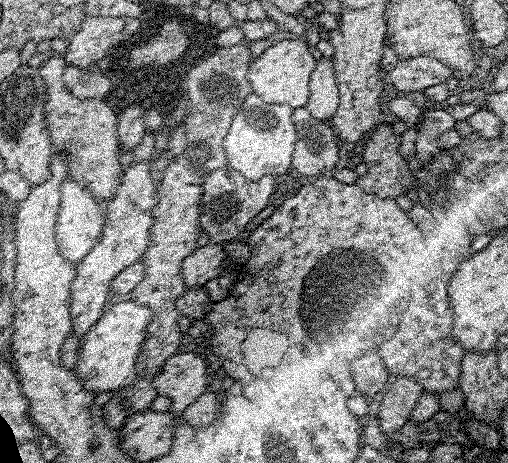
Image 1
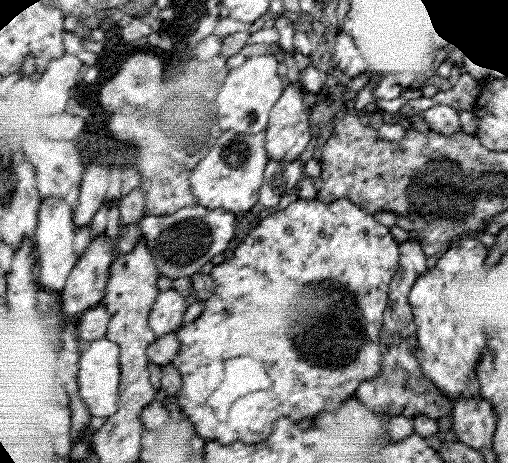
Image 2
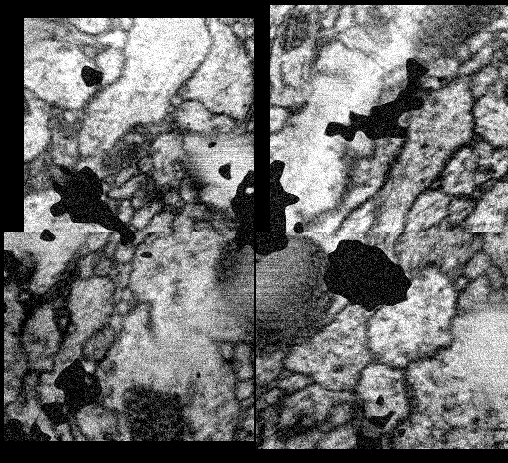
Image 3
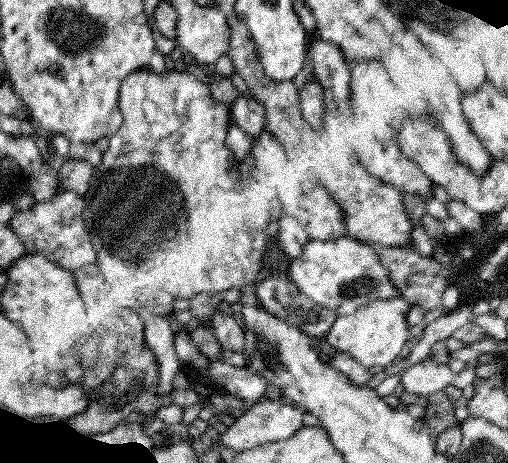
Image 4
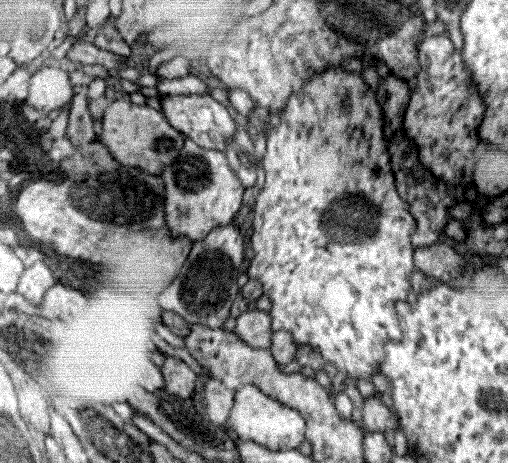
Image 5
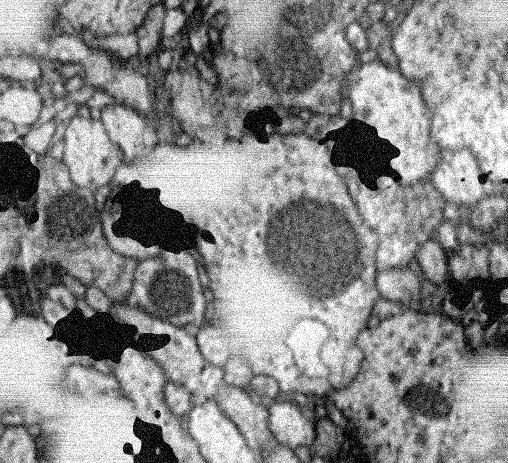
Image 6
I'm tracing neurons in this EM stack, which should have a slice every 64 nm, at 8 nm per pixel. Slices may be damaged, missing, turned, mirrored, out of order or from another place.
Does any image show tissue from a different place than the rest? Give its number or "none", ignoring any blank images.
none

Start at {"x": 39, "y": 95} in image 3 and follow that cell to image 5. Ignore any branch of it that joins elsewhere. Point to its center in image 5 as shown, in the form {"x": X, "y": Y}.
{"x": 141, "y": 135}

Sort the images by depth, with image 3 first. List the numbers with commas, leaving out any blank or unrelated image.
3, 4, 1, 6, 2, 5

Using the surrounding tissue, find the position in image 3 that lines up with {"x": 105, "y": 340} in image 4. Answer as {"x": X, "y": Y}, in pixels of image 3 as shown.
{"x": 435, "y": 248}

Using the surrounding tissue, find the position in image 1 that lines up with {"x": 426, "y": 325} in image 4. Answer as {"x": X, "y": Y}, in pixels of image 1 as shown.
{"x": 253, "y": 40}

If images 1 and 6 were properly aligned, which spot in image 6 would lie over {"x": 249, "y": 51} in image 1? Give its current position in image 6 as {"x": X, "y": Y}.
{"x": 58, "y": 169}

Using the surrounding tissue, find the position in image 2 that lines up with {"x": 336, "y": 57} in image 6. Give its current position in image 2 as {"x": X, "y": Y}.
{"x": 474, "y": 215}

